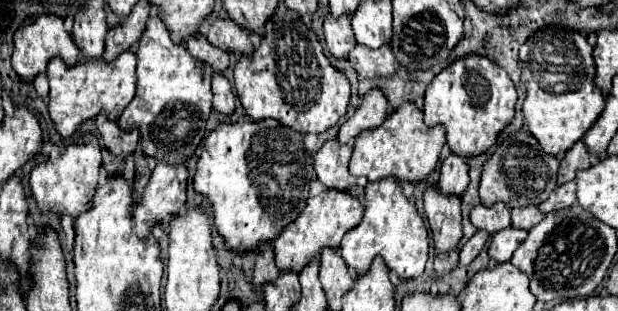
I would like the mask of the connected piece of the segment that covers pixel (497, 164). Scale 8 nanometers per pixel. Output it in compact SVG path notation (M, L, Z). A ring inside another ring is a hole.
M520 129L504 139L496 153L486 161L480 181L480 199L484 207L492 207L494 203L504 203L506 207L526 207L540 205L548 199L550 191L556 187L558 175L558 159L554 155L546 155L538 141L528 133L528 129Z

